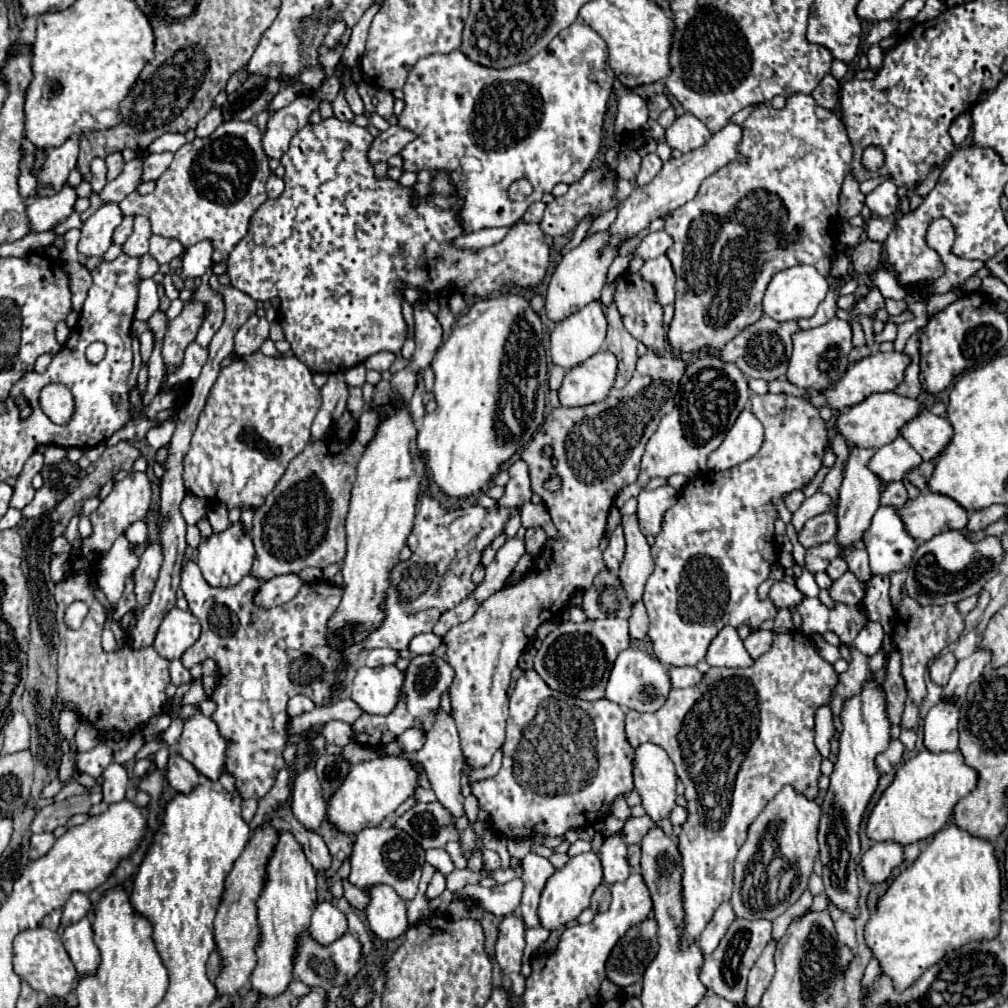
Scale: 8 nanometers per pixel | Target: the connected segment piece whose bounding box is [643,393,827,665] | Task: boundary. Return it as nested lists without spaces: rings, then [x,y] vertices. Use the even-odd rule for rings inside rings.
[[[751,395],[751,411],[765,427],[765,441],[757,455],[727,471],[707,471],[705,475],[691,479],[679,491],[677,503],[665,511],[661,531],[651,547],[655,571],[647,579],[643,605],[649,615],[653,653],[663,665],[697,665],[705,659],[707,647],[721,627],[739,627],[749,621],[751,629],[757,631],[763,621],[777,615],[777,607],[771,599],[757,599],[757,587],[769,577],[769,569],[779,555],[779,547],[773,539],[777,511],[773,509],[771,499],[801,489],[815,477],[825,455],[827,429],[825,421],[819,417],[819,409],[807,399],[793,395]]]

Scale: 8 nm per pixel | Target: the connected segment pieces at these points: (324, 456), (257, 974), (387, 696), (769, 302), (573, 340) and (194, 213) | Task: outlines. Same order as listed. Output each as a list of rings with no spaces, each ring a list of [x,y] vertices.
[[[347,439],[347,441],[317,441],[317,443],[309,443],[287,467],[287,471],[283,473],[283,477],[279,479],[279,483],[275,485],[275,489],[267,495],[265,503],[255,511],[257,513],[257,521],[253,517],[253,527],[251,527],[251,537],[253,537],[253,543],[255,543],[255,563],[253,563],[253,569],[251,569],[251,575],[257,577],[259,581],[269,581],[277,575],[287,575],[287,573],[299,573],[301,569],[305,567],[327,567],[331,563],[343,563],[343,557],[345,557],[345,517],[347,517],[347,511],[349,511],[349,497],[351,497],[351,487],[355,483],[355,469],[357,469],[357,461],[359,457],[363,455],[365,447],[357,441],[357,439]]]
[[[289,831],[277,833],[277,843],[265,867],[265,885],[257,899],[257,923],[261,939],[257,943],[257,965],[251,973],[251,987],[267,997],[283,993],[293,979],[293,959],[299,933],[311,923],[313,907],[317,905],[315,871],[307,861],[301,845]]]
[[[359,667],[349,683],[351,699],[369,715],[389,715],[401,697],[403,671],[389,667]]]
[[[809,265],[789,267],[773,275],[763,297],[763,313],[775,321],[795,321],[801,317],[813,317],[819,303],[825,299],[827,291],[829,291],[829,283],[823,275],[819,275],[815,267]]]
[[[593,301],[581,311],[569,315],[555,325],[551,333],[551,359],[563,369],[571,369],[591,355],[595,355],[605,341],[607,321],[603,315],[603,305]]]
[[[227,121],[221,123],[209,137],[195,139],[193,143],[183,145],[167,171],[157,179],[155,191],[149,195],[139,195],[137,191],[127,195],[119,207],[123,217],[127,215],[145,215],[151,223],[151,231],[161,237],[171,237],[191,247],[199,241],[211,241],[213,245],[213,263],[225,263],[233,247],[247,235],[249,219],[261,203],[267,201],[265,183],[271,175],[269,159],[261,149],[261,131],[249,121]]]

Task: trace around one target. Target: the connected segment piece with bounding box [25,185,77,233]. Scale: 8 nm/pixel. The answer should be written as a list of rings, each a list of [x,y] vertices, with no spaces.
[[[65,185],[57,195],[53,197],[39,197],[35,199],[27,209],[27,219],[29,219],[29,229],[31,233],[41,233],[49,231],[55,225],[63,223],[71,213],[75,205],[77,193],[73,187]]]

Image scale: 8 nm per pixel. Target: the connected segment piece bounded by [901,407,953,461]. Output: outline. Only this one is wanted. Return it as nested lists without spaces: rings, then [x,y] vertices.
[[[927,407],[921,409],[917,419],[911,419],[901,427],[901,437],[909,441],[909,445],[925,459],[933,461],[937,453],[941,453],[953,435],[953,427],[945,417],[933,415]]]

